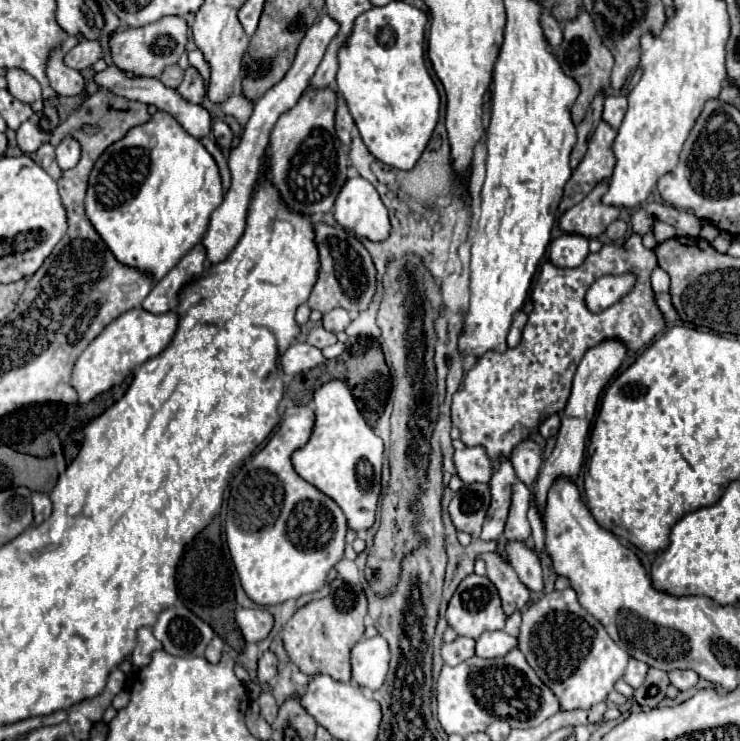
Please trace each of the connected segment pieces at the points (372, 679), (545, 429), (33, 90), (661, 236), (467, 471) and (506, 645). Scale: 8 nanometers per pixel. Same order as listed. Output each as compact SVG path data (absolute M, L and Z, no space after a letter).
M384 637L362 639L352 647L352 681L366 689L380 689L388 673L390 651Z
M550 415L548 419L544 419L542 421L542 425L540 425L540 433L542 433L542 437L544 439L548 439L548 437L552 437L552 435L556 435L558 433L558 429L560 429L560 417L558 415Z
M8 69L6 81L8 81L8 91L22 103L30 105L32 101L42 99L42 87L30 73L22 69Z
M661 221L655 223L653 233L657 243L662 243L676 236L676 230L674 227Z
M464 447L454 453L458 477L470 483L490 483L492 479L492 459L484 447Z
M486 631L476 641L476 655L478 657L504 657L512 647L516 647L516 637L508 635L506 631Z

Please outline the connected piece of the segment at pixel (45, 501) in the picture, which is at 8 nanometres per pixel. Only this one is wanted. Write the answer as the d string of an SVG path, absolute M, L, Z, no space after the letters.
M32 493L32 505L34 505L34 525L40 525L44 519L52 513L52 501L48 493Z

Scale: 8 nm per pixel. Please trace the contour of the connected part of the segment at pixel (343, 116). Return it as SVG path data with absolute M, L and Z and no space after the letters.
M338 93L338 107L336 107L336 135L342 143L350 143L352 135L350 135L350 129L354 125L354 119L346 107L346 101L344 97Z

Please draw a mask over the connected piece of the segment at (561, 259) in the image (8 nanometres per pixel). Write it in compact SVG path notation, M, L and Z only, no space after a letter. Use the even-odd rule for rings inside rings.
M562 233L550 243L550 261L560 267L576 267L588 255L588 239L578 233Z

